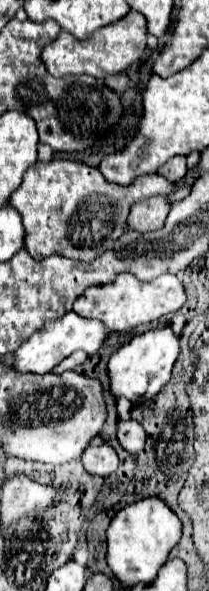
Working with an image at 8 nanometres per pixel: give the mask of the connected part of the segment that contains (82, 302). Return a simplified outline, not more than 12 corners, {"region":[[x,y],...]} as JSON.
{"region":[[119,273],[87,287],[73,311],[131,331],[179,311],[177,275]]}

